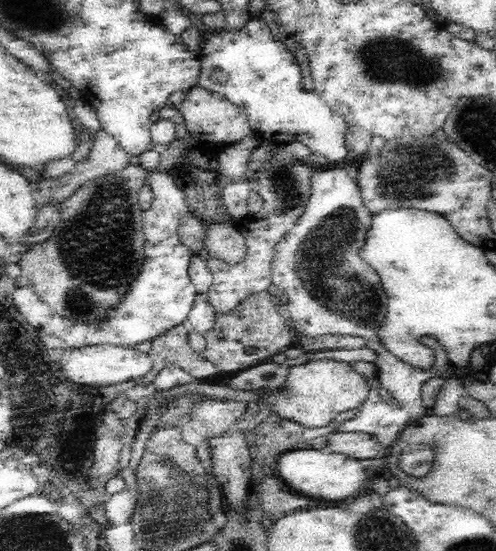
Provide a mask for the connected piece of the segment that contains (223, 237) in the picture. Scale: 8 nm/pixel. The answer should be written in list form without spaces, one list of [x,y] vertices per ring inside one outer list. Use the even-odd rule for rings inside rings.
[[[235,224],[208,226],[202,242],[204,242],[203,250],[209,257],[223,262],[240,262],[246,252],[242,235]]]

